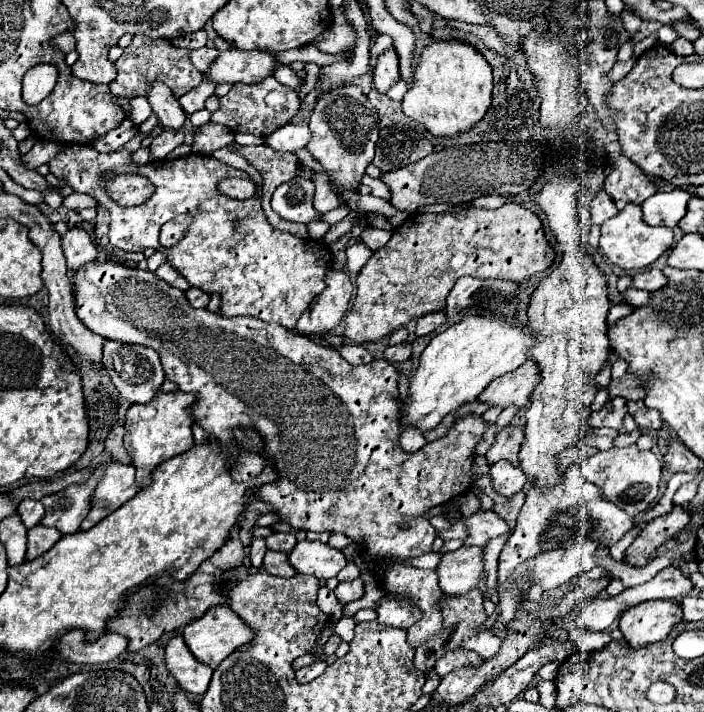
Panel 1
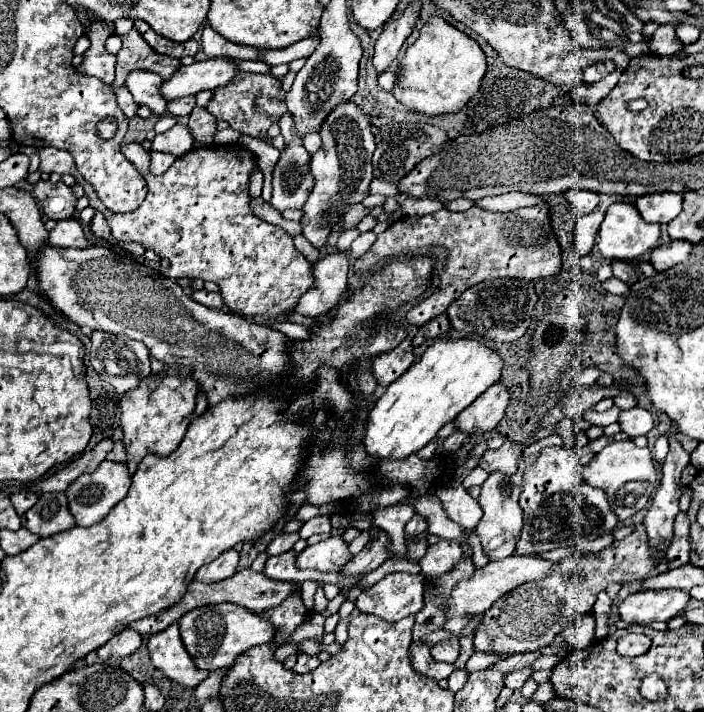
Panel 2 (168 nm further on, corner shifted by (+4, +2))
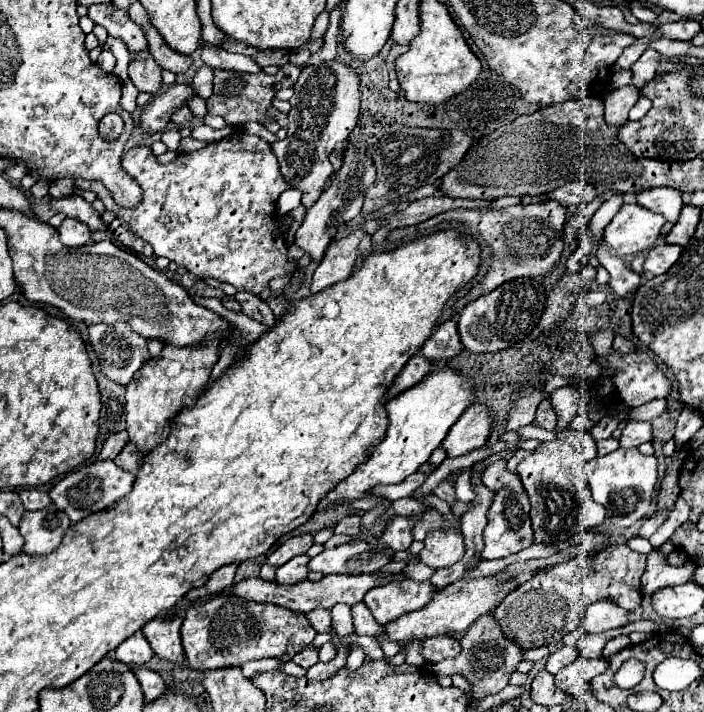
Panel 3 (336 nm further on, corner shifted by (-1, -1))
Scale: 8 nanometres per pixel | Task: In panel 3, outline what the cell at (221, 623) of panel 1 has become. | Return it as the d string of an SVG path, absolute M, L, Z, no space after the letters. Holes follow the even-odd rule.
M216 596L206 602L196 602L186 610L180 634L186 662L196 670L206 672L226 666L242 666L248 660L260 658L276 658L282 662L292 660L312 644L316 630L304 614L288 608L244 602L238 596Z

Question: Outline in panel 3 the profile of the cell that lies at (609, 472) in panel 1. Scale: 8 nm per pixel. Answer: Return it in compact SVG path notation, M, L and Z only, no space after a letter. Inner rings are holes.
M618 448L602 458L590 460L586 464L586 474L594 500L606 508L606 516L616 528L628 528L648 514L658 476L654 456L644 456L638 448Z

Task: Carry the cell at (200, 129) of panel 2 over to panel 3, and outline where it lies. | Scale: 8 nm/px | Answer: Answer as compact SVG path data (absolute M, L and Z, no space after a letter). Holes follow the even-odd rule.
M192 96L192 98L188 98L188 100L186 100L186 106L192 110L194 116L204 118L204 116L208 114L208 112L206 112L206 100L200 98L200 96Z

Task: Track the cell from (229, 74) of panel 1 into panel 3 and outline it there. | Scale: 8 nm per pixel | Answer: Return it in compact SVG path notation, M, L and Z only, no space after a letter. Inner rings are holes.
M176 84L170 90L154 96L140 114L140 128L144 134L156 134L162 132L168 126L168 120L174 110L184 106L186 98L194 96L194 88L190 84Z

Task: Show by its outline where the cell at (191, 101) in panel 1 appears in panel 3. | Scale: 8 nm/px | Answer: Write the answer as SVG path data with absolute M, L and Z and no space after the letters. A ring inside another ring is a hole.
M188 106L178 108L178 110L172 114L172 122L174 122L176 126L186 126L188 122L192 122L192 112L190 112L190 108L188 108Z

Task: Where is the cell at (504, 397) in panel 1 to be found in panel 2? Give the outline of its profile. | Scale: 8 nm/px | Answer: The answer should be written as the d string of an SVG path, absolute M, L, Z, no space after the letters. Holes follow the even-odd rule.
M497 381L481 397L477 397L477 401L473 401L473 405L469 405L469 409L461 413L461 417L457 417L455 425L459 431L465 431L469 435L477 431L491 431L503 419L509 401L509 389L501 381Z

